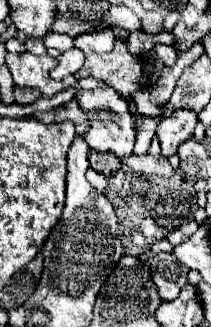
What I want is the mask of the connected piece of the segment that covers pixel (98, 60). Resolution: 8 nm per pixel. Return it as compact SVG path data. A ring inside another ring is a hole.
M117 40L115 48L107 54L89 54L85 58L85 64L75 74L75 78L101 78L107 84L113 84L113 88L125 96L129 96L135 90L141 90L139 78L143 74L143 62L141 58L135 58L129 54L127 44Z

